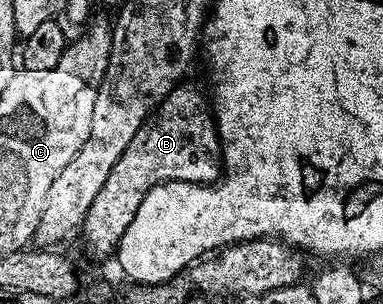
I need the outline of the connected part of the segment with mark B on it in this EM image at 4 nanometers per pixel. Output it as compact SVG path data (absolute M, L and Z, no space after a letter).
M184 81L182 84L169 91L165 96L162 104L155 107L151 111L150 116L141 124L141 128L137 128L137 136L133 136L133 140L129 140L129 148L125 148L125 152L121 152L121 160L117 160L117 164L113 164L113 172L105 174L105 185L101 187L101 192L97 192L93 196L91 205L86 215L83 217L81 225L81 233L83 232L83 242L87 246L91 246L91 250L99 258L107 258L118 251L125 232L129 228L129 224L133 224L133 216L137 216L137 208L141 208L141 200L145 200L145 196L155 186L162 186L164 182L194 182L196 184L215 184L220 181L221 175L224 173L223 168L223 143L219 140L219 127L215 124L212 111L208 109L209 98L203 95L203 90L193 83Z

